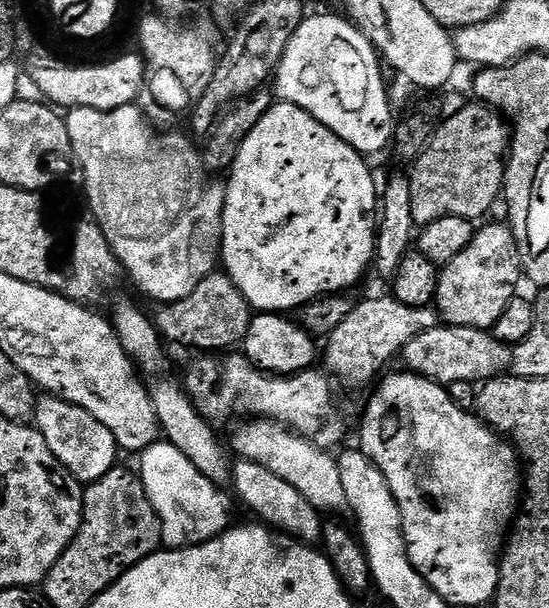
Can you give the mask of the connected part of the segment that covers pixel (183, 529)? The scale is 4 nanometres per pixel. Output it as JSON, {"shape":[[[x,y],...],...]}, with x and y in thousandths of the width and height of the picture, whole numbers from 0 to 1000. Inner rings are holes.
{"shape":[[[284,724],[251,753],[250,778],[290,850],[299,900],[362,898],[415,870],[413,819],[399,808],[404,804],[366,783],[366,776],[352,770],[348,758],[313,727]]]}

